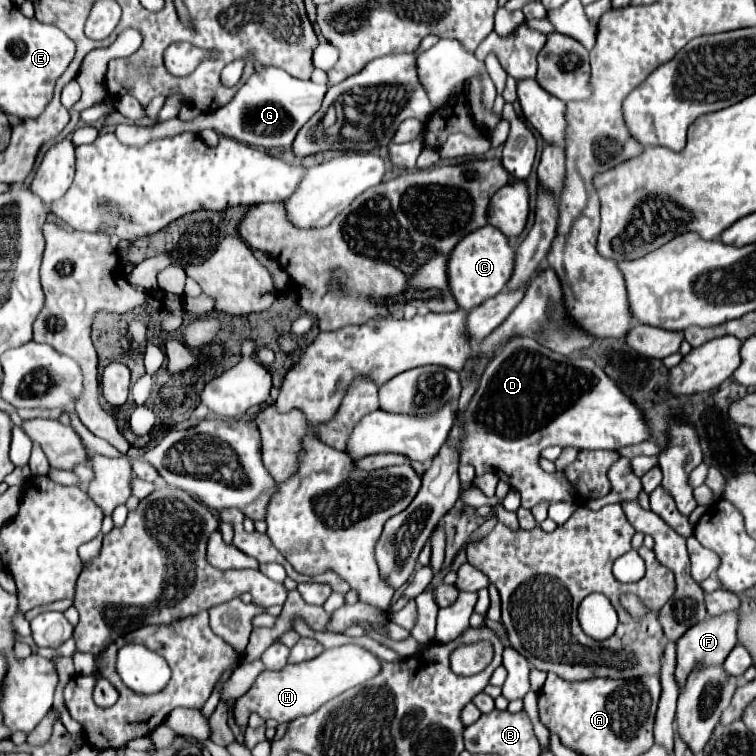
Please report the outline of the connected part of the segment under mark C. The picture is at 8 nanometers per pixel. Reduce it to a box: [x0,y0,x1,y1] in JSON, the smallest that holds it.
[447,224,515,310]

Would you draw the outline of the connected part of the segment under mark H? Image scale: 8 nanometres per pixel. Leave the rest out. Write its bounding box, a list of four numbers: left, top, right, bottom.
[233,644,379,728]

